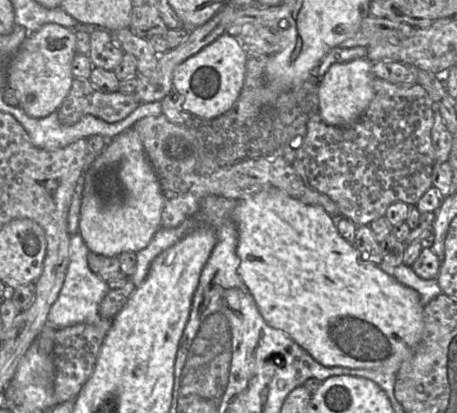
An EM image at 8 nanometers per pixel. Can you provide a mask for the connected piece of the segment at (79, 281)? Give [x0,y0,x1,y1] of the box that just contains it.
[47,235,112,333]

